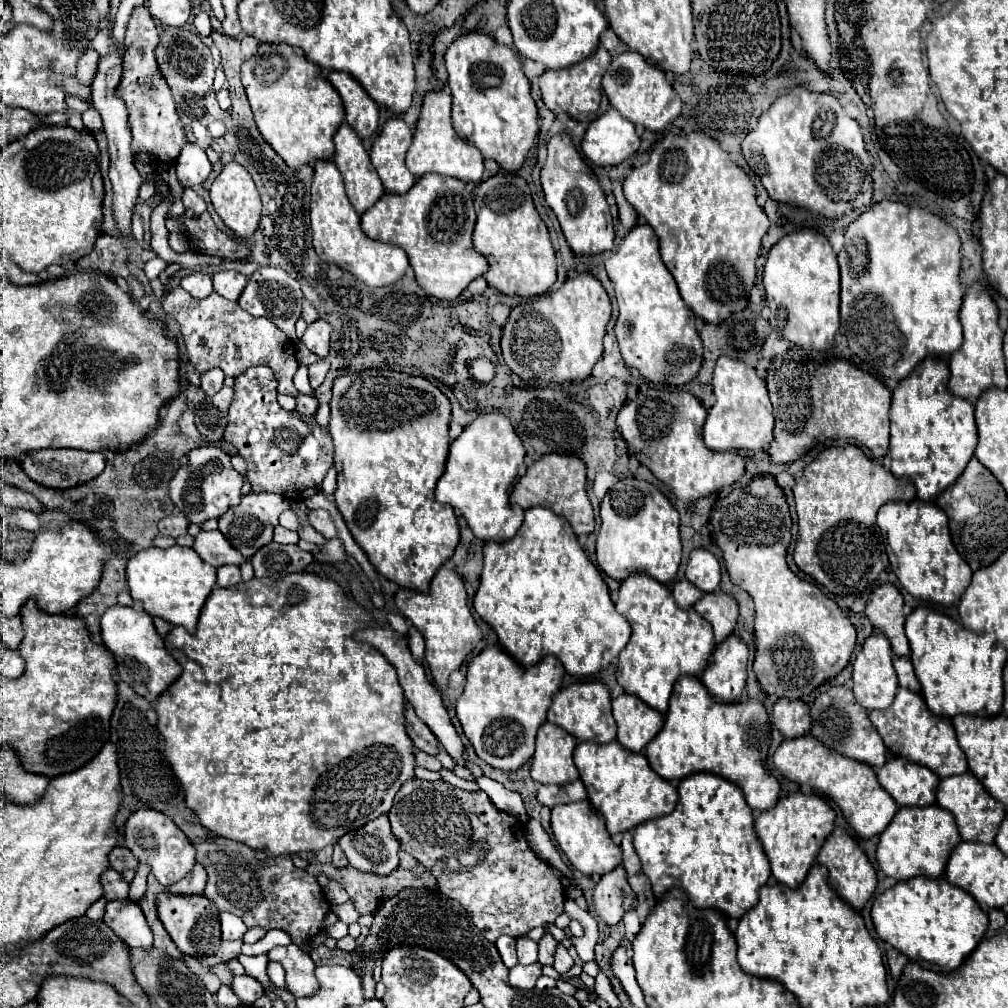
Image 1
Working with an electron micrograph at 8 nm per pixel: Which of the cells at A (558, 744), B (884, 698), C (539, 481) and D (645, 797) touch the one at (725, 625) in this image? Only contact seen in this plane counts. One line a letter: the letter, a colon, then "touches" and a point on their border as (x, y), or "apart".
A: apart
B: apart
C: apart
D: apart

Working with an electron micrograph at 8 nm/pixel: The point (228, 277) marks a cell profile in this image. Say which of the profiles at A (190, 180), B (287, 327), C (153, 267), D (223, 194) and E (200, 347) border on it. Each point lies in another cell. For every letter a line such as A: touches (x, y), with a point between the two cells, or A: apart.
A: apart
B: touches (243, 289)
C: apart
D: apart
E: touches (223, 296)

